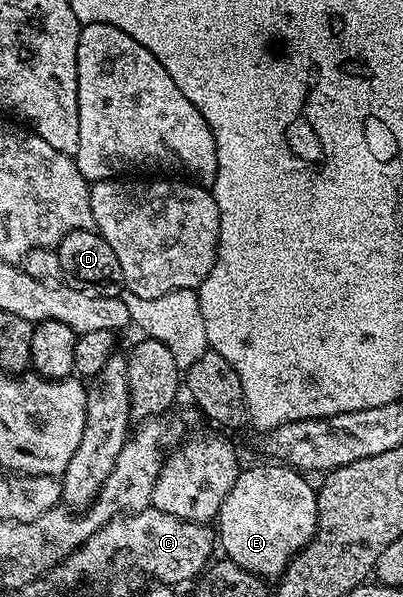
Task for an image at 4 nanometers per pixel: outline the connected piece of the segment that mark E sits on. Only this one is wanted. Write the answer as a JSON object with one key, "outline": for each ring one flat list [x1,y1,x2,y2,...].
{"outline":[[269,465,273,466,242,469,215,519,219,546,225,549,224,557,265,580,284,574,291,559,317,531,317,490,314,483,312,486,305,479,308,477,292,466]]}

